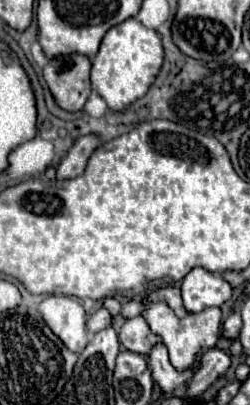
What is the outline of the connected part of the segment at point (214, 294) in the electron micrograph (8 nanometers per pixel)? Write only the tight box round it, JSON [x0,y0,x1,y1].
[181,267,231,313]

